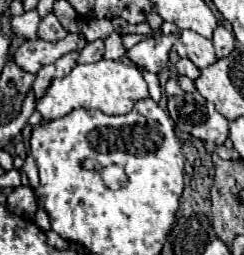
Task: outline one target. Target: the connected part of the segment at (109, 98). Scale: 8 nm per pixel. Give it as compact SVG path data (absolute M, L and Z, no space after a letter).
M101 59L97 63L89 65L77 65L67 77L55 79L43 97L37 99L37 111L43 115L45 121L59 119L79 107L83 109L101 109L107 115L123 115L131 111L135 101L149 97L147 83L141 75L141 71L125 61L111 61Z

